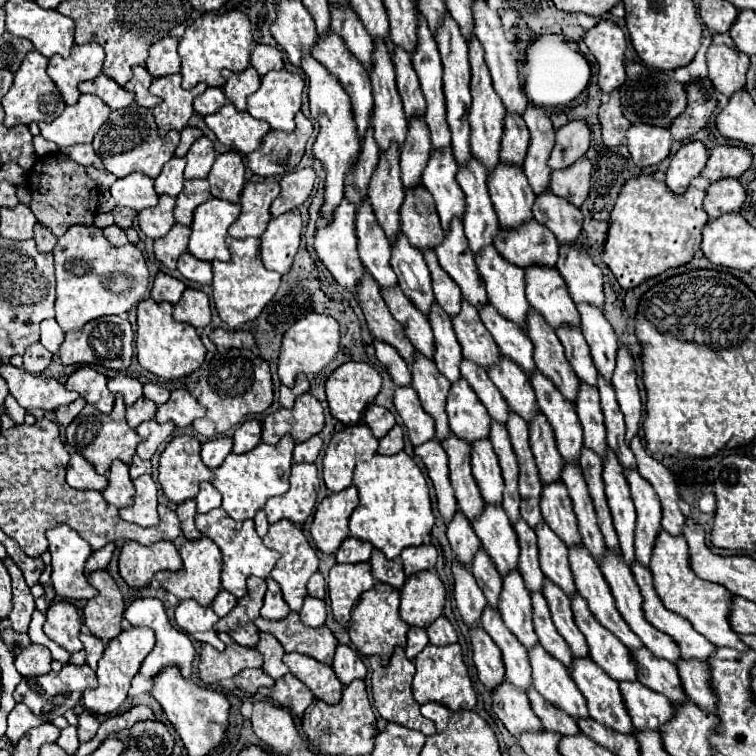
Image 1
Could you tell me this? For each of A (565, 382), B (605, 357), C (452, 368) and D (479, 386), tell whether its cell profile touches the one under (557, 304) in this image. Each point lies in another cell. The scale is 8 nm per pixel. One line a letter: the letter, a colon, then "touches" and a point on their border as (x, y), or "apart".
A: touches (543, 317)
B: touches (578, 314)
C: apart
D: apart

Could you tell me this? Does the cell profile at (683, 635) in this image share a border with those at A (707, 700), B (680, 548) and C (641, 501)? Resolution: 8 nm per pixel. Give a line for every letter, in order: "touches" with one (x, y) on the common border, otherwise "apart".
A: touches (693, 657)
B: touches (677, 612)
C: touches (641, 562)

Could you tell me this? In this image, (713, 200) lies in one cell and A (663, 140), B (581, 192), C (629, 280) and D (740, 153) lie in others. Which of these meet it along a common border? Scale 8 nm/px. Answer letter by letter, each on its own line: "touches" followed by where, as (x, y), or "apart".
A: apart
B: apart
C: touches (703, 207)
D: touches (724, 179)

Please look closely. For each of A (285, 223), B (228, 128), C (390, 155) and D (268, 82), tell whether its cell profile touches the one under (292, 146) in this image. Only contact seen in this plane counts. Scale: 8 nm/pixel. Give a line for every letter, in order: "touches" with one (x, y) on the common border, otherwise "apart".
A: apart
B: touches (259, 143)
C: apart
D: touches (288, 131)

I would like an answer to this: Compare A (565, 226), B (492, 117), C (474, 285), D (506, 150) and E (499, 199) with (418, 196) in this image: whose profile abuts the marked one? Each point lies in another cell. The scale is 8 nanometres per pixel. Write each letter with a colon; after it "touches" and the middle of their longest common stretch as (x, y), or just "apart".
A: apart
B: apart
C: touches (440, 241)
D: apart
E: apart

